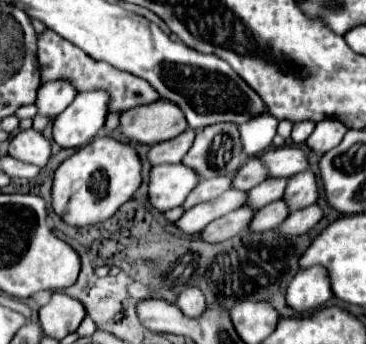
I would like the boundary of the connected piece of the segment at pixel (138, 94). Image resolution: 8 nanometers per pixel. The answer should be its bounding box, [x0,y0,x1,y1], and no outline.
[38,29,162,113]

